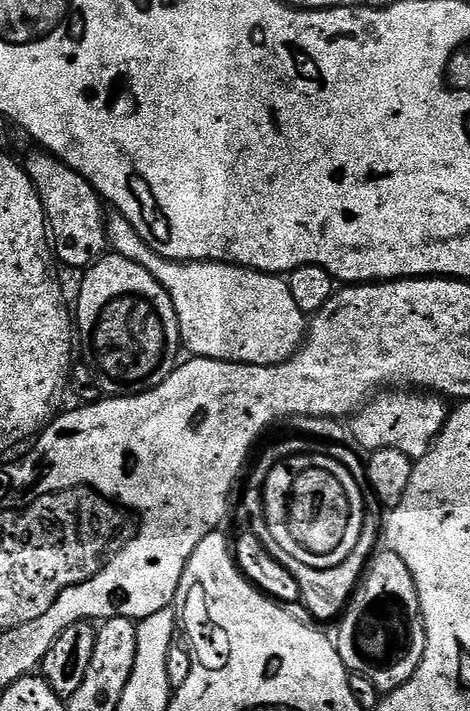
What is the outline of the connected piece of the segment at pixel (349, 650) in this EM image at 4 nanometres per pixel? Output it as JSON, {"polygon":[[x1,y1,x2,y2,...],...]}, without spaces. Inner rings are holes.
{"polygon":[[377,551,368,561,339,624,340,633,334,636,334,643,342,662,349,673,357,672,370,678,382,694,410,682,422,662,422,654,426,654,426,630,418,590,414,578,410,578,410,570,406,570,406,562,393,552]]}

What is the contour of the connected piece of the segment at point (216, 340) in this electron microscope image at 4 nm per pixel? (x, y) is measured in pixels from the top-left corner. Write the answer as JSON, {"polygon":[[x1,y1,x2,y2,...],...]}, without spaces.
{"polygon":[[115,210,105,211,104,225,108,247,115,255,130,258,130,262,138,262,164,287,170,294,170,302,174,302,174,310,180,323,180,338,185,349,188,348,193,357,202,360,228,360,231,364,253,364,254,366,270,366,281,364,293,356,306,335,306,314,298,310,290,286,283,275,271,272,255,272,253,268,239,268,236,264,216,264,213,260,206,262,189,262,183,264,177,260,162,258,126,222,126,218]]}

